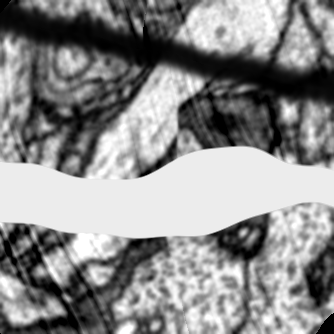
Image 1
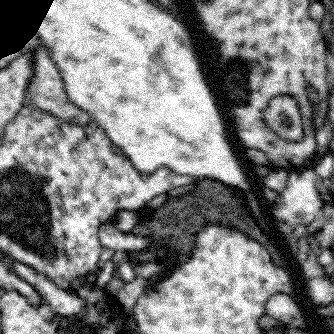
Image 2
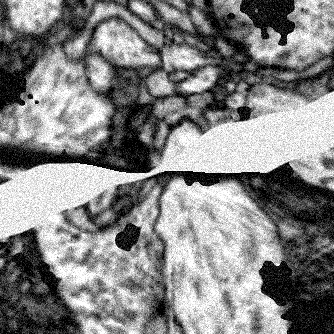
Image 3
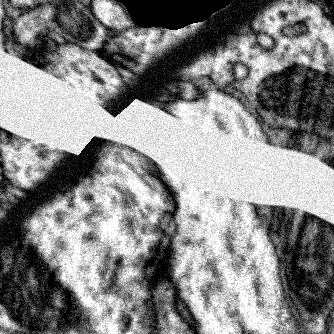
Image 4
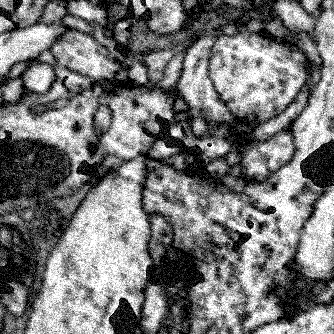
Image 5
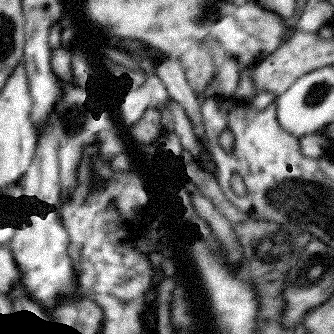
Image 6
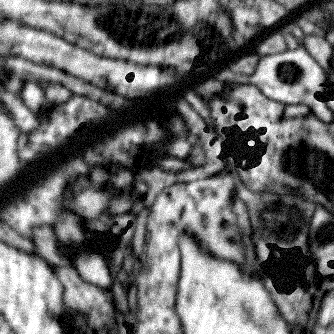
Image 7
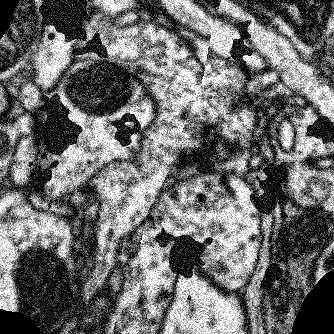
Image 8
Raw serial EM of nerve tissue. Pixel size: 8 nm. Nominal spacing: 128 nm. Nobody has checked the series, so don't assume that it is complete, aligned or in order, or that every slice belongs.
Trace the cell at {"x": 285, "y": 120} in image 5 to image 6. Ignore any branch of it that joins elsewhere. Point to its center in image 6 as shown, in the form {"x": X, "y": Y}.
{"x": 61, "y": 59}

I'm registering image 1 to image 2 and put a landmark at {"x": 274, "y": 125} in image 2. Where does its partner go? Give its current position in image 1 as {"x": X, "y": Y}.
{"x": 81, "y": 67}

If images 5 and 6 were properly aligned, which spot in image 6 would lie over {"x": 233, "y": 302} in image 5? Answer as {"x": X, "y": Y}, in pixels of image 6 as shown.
{"x": 102, "y": 269}

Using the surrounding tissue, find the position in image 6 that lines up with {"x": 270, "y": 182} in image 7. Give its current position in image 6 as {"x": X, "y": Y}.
{"x": 277, "y": 212}

